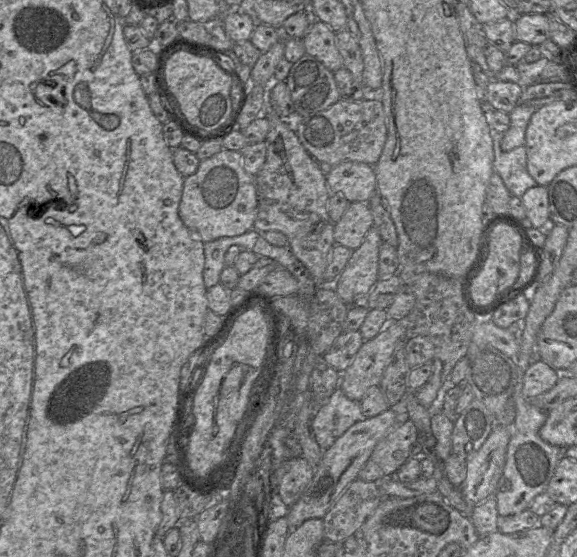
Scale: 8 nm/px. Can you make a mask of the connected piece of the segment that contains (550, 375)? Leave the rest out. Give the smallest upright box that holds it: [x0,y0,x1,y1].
[522,360,561,398]

